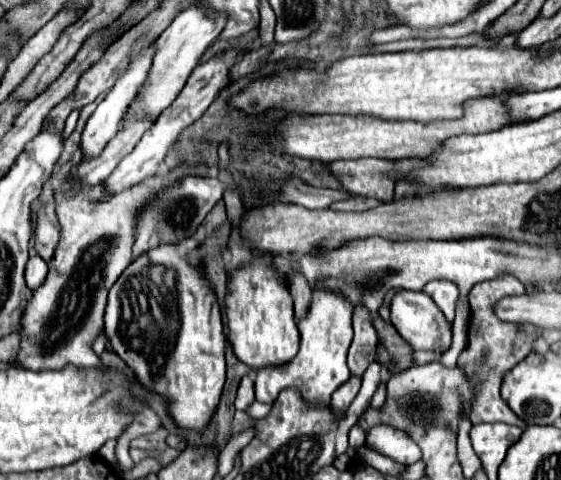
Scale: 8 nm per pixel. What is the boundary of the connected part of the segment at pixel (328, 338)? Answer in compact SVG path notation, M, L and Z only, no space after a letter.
M313 291L313 299L305 317L297 321L297 329L301 333L299 353L283 363L283 367L263 367L255 377L255 397L263 403L273 403L281 389L297 387L307 403L329 405L331 393L349 379L347 367L347 349L353 339L351 315L354 307L343 299L343 295L335 295L335 291Z

